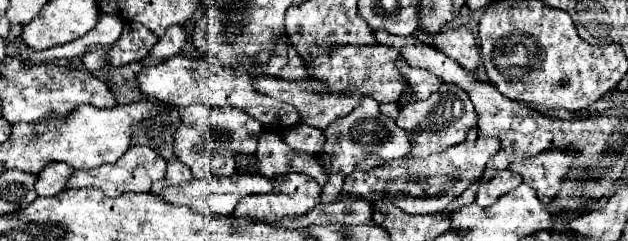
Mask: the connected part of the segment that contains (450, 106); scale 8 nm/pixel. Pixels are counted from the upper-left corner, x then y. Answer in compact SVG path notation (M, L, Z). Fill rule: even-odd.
M432 94L428 100L412 102L404 108L400 108L400 116L396 118L396 124L404 128L412 136L412 156L414 158L426 158L430 154L442 152L454 144L460 144L466 138L466 132L478 124L476 112L460 102L460 110L456 108L456 102L444 102L442 94Z

